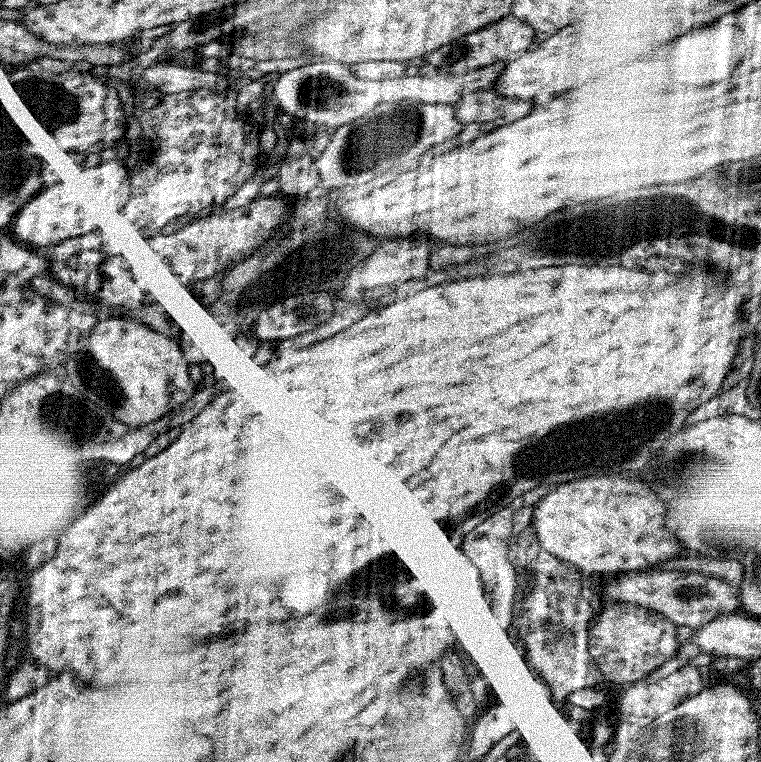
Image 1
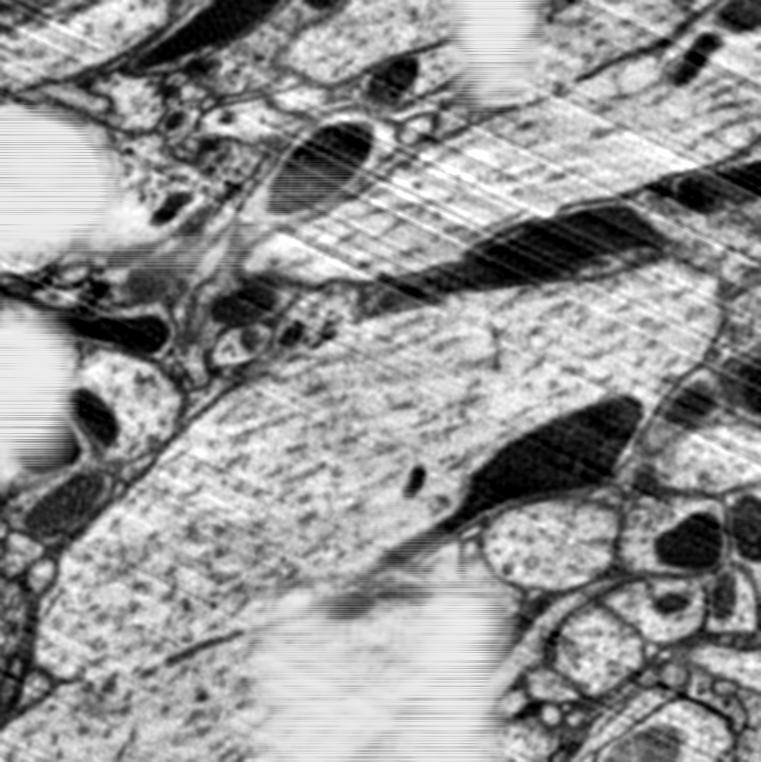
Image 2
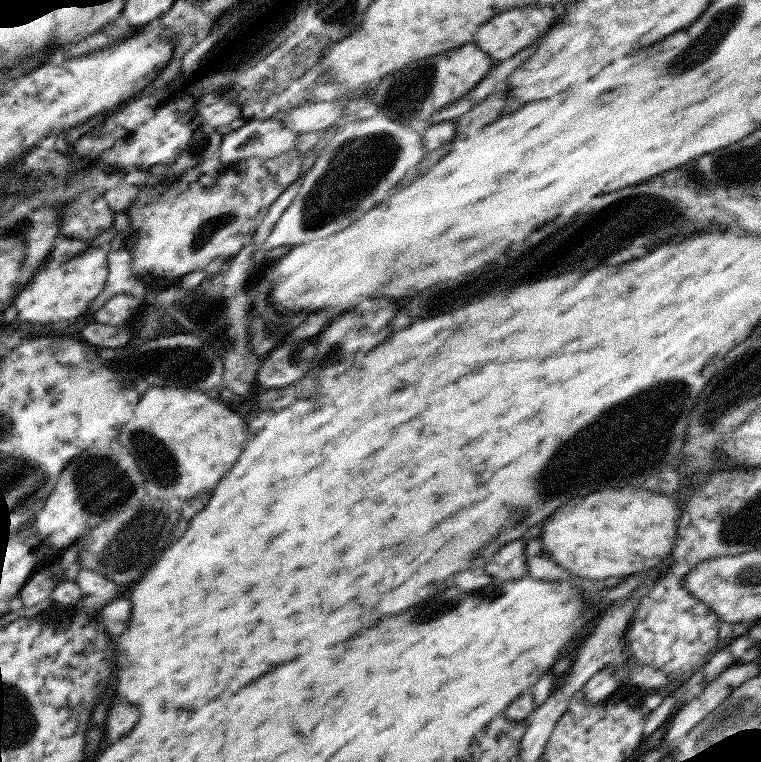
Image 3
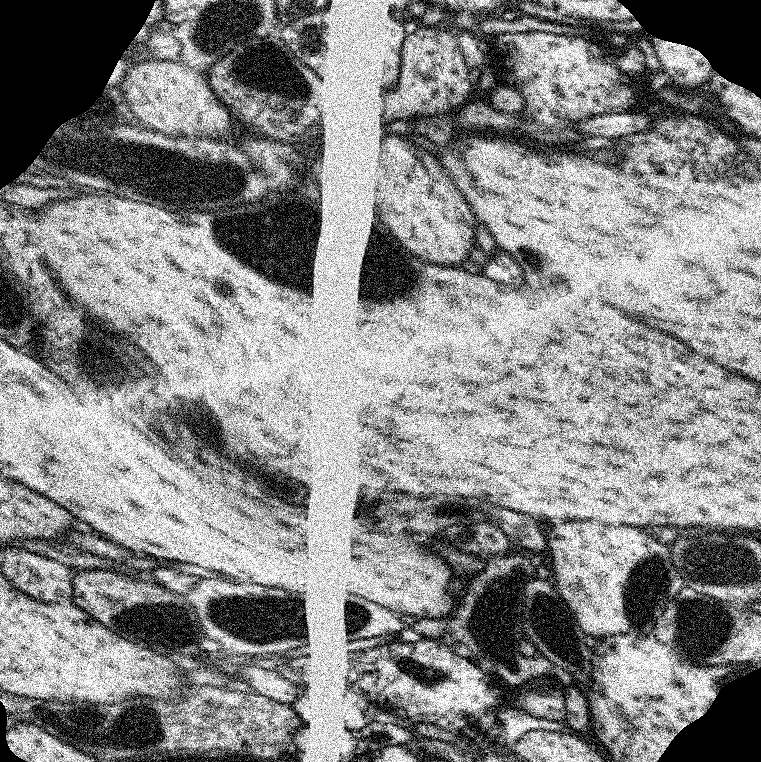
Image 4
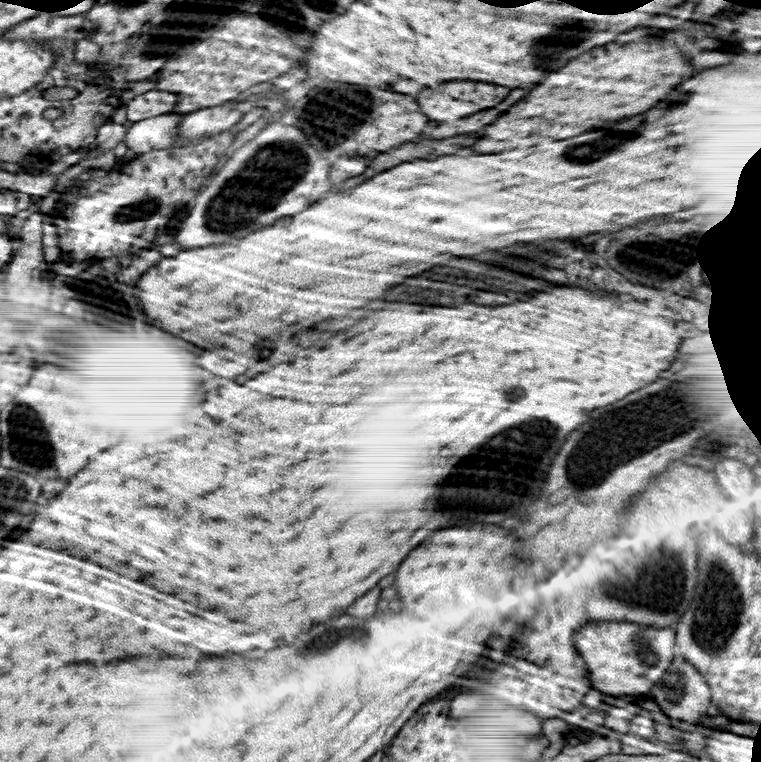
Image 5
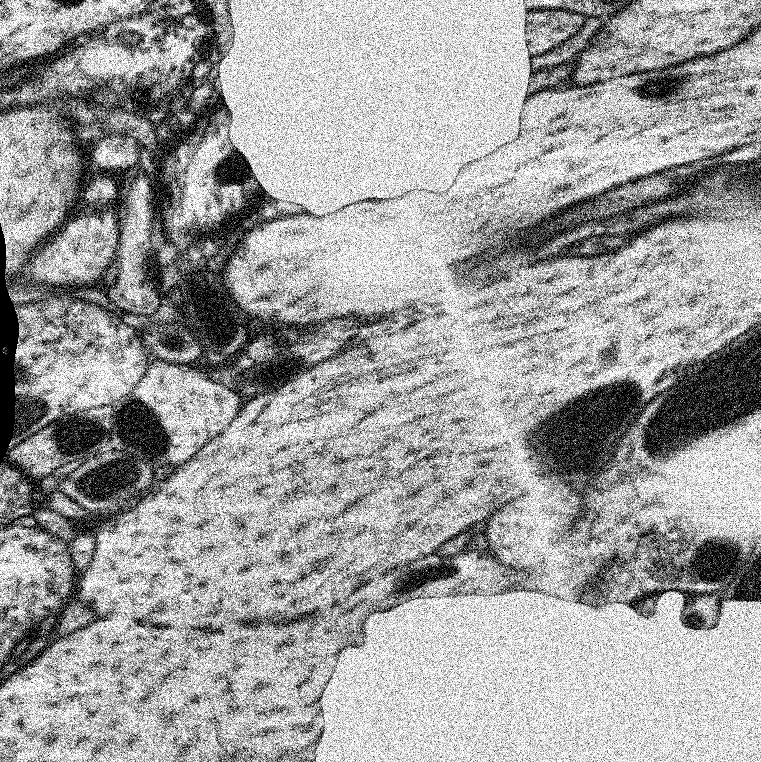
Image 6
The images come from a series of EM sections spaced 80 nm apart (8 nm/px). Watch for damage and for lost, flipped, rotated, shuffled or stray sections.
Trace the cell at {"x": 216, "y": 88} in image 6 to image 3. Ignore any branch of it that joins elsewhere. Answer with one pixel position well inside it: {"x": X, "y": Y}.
{"x": 262, "y": 139}

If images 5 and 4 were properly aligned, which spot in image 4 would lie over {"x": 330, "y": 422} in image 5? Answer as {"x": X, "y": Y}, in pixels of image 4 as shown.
{"x": 383, "y": 416}

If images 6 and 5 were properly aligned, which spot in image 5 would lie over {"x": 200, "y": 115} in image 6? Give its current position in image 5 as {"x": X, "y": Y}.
{"x": 107, "y": 172}

